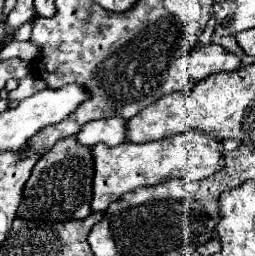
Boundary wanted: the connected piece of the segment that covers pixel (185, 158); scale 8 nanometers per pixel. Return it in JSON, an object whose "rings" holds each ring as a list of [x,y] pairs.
{"rings":[[[198,132],[176,134],[158,142],[146,142],[146,144],[124,142],[114,148],[96,144],[92,146],[92,158],[94,158],[92,212],[104,212],[110,206],[110,202],[118,200],[120,196],[140,186],[154,186],[170,178],[202,180],[202,178],[212,176],[224,166],[220,140],[206,134],[198,134]]]}

